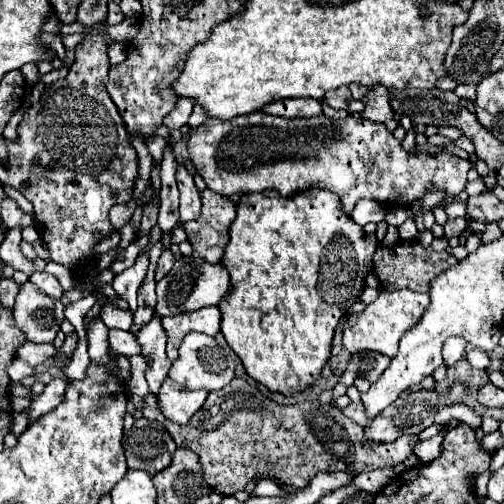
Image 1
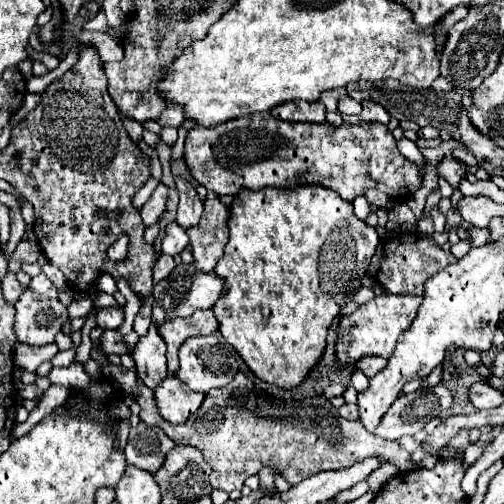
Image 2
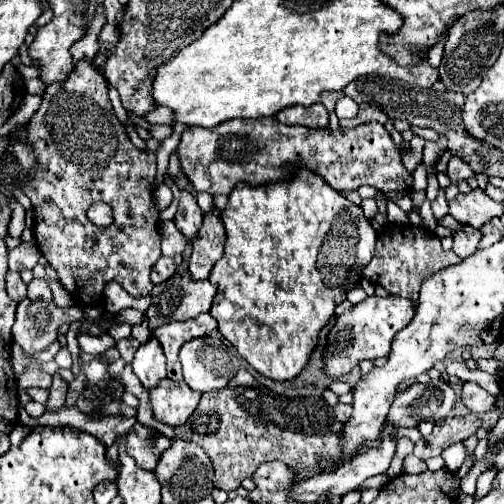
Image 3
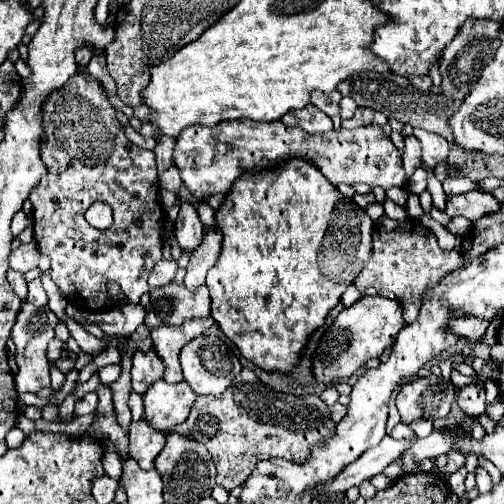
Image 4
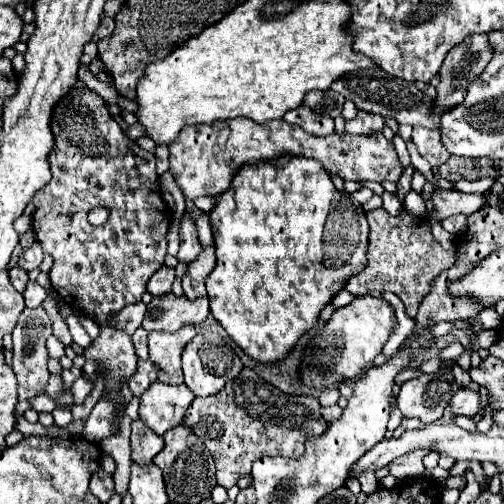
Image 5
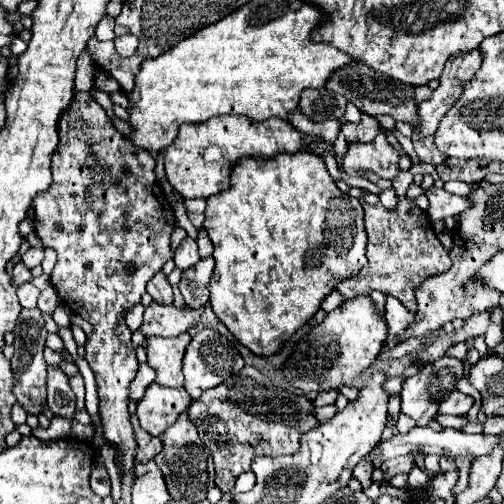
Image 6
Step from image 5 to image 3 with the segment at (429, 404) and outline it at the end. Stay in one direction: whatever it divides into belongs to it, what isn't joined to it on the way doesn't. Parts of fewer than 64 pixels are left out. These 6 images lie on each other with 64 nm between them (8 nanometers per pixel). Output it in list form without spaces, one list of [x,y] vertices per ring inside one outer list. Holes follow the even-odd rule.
[[[442,378],[430,380],[426,384],[414,382],[396,394],[382,436],[392,436],[394,428],[398,426],[414,428],[424,420],[438,422],[446,418],[454,408],[454,398],[456,394],[452,386]]]

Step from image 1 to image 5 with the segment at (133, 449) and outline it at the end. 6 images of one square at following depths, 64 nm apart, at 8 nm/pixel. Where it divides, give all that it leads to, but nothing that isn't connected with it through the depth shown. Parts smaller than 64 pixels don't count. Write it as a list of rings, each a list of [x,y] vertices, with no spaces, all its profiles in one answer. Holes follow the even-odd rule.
[[[142,420],[132,422],[132,460],[140,466],[152,464],[152,458],[164,448],[162,436],[154,434]]]

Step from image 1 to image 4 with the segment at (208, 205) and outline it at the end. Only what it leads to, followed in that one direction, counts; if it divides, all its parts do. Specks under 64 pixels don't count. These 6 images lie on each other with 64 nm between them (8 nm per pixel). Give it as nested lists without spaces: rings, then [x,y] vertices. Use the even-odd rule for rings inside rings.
[[[218,228],[206,230],[200,248],[196,252],[192,252],[192,256],[190,256],[184,286],[192,292],[196,288],[200,288],[204,284],[204,278],[206,278],[208,270],[216,264],[218,256],[220,256],[220,230]]]

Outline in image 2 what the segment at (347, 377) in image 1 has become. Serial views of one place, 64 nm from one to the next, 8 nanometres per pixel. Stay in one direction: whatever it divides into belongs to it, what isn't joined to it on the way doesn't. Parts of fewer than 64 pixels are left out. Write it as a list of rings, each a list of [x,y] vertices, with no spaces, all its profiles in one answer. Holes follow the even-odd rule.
[[[362,358],[358,364],[356,364],[356,370],[362,370],[366,376],[374,376],[376,372],[380,372],[386,364],[386,358]]]

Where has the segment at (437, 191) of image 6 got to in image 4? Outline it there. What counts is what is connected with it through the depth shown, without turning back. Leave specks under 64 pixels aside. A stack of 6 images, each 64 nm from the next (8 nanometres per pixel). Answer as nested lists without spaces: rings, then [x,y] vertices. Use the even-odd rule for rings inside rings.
[[[472,190],[472,192],[464,192],[464,194],[446,196],[446,210],[444,212],[450,218],[466,216],[470,222],[476,222],[480,216],[490,214],[490,212],[498,212],[498,210],[500,210],[500,202],[490,192]]]

